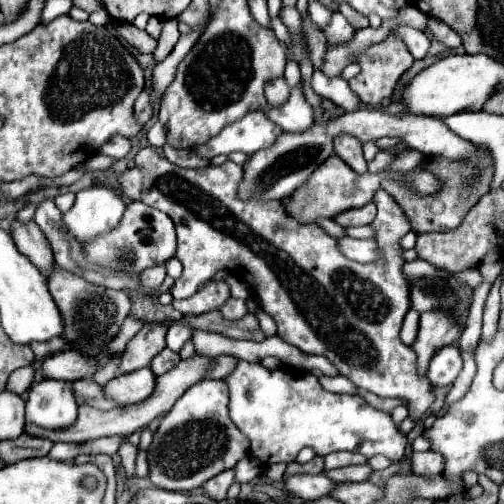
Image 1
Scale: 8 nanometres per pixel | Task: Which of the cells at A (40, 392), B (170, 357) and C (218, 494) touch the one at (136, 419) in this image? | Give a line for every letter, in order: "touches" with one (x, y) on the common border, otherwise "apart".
A: touches (52, 430)
B: touches (169, 370)
C: apart

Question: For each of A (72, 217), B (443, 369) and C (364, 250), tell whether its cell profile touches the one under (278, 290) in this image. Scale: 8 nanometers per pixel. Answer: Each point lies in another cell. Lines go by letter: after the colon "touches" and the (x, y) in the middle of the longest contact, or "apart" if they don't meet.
A: touches (120, 193)
B: touches (430, 381)
C: touches (356, 260)

